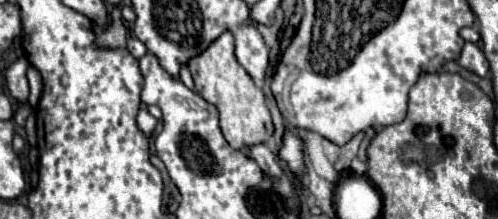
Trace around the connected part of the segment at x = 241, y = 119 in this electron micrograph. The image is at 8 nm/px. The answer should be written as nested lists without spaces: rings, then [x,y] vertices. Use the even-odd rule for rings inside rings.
[[[225,31],[201,55],[189,59],[189,71],[195,79],[195,91],[219,109],[219,127],[225,135],[225,141],[233,149],[245,149],[257,143],[265,143],[273,135],[273,123],[263,91],[255,87],[253,79],[237,63],[233,49],[233,35],[231,31]]]

